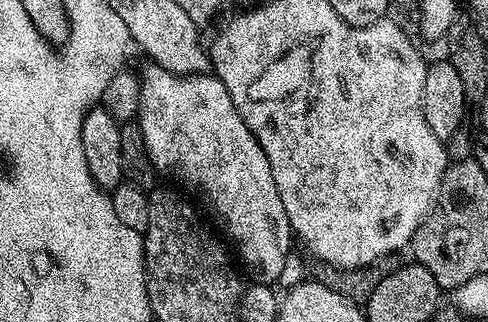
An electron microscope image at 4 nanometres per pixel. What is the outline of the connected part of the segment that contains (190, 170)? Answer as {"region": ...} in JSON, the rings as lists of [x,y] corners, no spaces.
{"region":[[[146,65],[145,69],[138,73],[138,120],[142,139],[146,139],[146,151],[157,174],[169,173],[182,184],[189,185],[220,216],[220,221],[228,232],[227,240],[236,244],[241,259],[260,276],[257,278],[264,283],[279,282],[286,255],[293,248],[294,234],[290,219],[286,215],[286,207],[282,207],[282,195],[278,195],[266,151],[262,151],[258,139],[250,131],[250,127],[246,127],[234,103],[226,103],[227,95],[224,89],[219,88],[221,82],[211,72],[176,74],[164,70],[160,65]]]}

